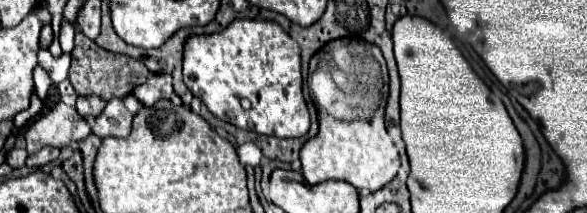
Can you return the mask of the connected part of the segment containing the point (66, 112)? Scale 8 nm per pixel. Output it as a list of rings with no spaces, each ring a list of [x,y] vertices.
[[[58,101],[46,115],[32,121],[24,131],[26,151],[36,153],[46,145],[64,147],[70,145],[72,139],[74,141],[84,139],[88,133],[90,127],[84,121],[84,117],[80,117],[78,109],[66,105],[64,101]]]

